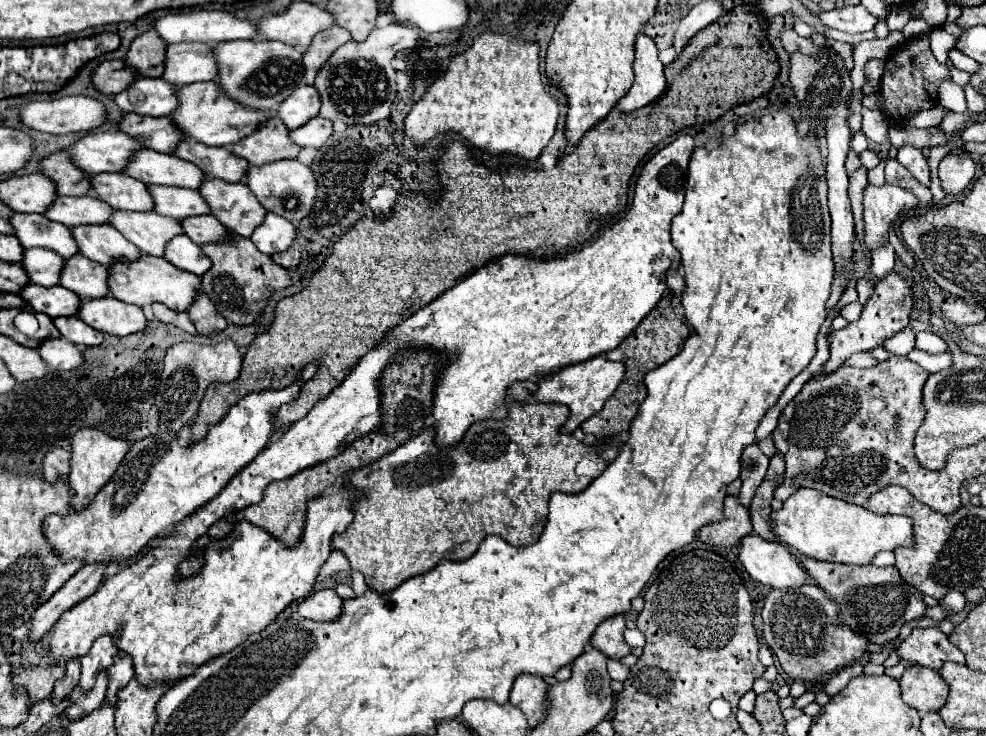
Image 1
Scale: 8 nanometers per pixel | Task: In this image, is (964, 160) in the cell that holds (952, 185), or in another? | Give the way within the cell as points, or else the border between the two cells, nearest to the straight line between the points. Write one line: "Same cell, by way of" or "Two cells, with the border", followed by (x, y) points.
Same cell, by way of (965, 174)

